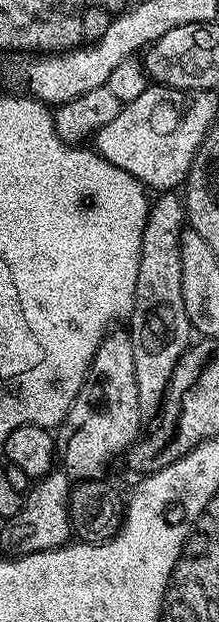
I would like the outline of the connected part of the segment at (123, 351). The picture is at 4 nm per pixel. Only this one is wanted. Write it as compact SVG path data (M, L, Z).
M108 331L90 366L87 367L87 377L73 402L69 406L69 414L63 419L57 429L57 456L61 461L62 471L71 477L72 481L94 480L111 464L111 459L120 452L126 453L136 440L140 439L139 399L137 398L137 366L133 362L133 346L130 335L126 331Z

